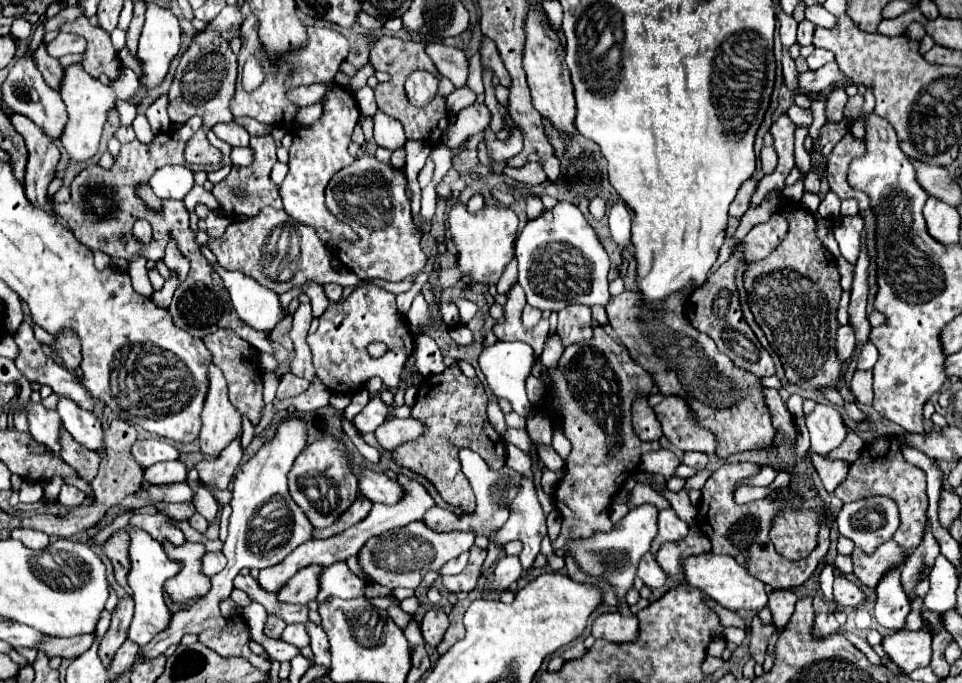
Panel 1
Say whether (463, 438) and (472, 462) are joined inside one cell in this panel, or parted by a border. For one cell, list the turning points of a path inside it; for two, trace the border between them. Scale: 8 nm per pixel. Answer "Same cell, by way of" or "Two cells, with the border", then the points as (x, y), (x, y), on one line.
Two cells, with the border (471, 482), (469, 482), (468, 475), (462, 471), (459, 464), (459, 452), (461, 450), (469, 449), (479, 453), (480, 457), (491, 467)

